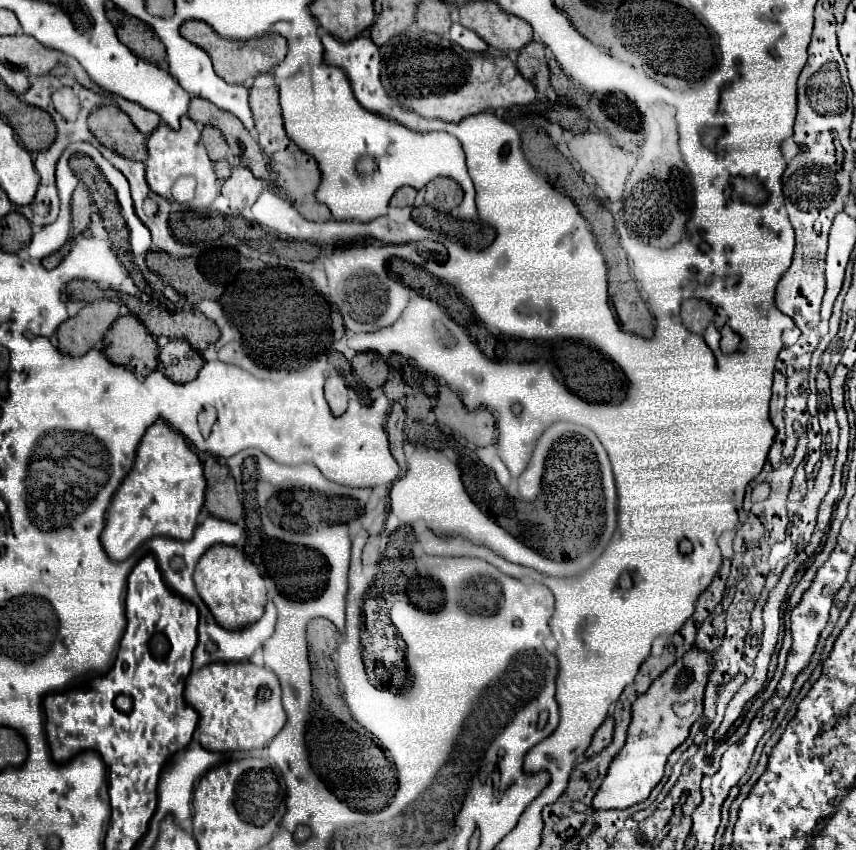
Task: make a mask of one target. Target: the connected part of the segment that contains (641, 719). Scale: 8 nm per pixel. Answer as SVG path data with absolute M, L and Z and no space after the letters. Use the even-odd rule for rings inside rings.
M690 647L670 669L666 669L646 693L642 693L632 705L632 723L628 729L628 739L624 749L614 757L608 767L608 775L598 789L592 807L594 809L626 809L640 801L646 801L650 791L660 783L664 775L664 765L670 753L688 737L692 723L702 715L704 687L708 683L714 661L710 653ZM688 699L696 701L696 709L690 717L680 719L674 713L674 703L684 703Z

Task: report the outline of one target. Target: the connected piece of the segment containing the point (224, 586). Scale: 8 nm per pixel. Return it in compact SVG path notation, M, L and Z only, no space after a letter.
M230 545L210 547L196 565L194 585L198 595L214 615L216 623L228 631L248 627L256 623L264 613L264 605L266 605L264 579L260 577L256 565L236 547Z

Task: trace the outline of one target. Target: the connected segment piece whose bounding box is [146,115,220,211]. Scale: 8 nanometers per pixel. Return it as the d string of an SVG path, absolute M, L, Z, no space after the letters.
M184 115L180 119L180 131L172 131L168 125L160 125L150 137L148 137L148 161L146 161L146 179L148 185L154 193L158 193L160 197L172 201L170 195L170 187L174 185L174 181L182 175L194 175L198 179L198 189L196 189L196 199L192 203L194 211L204 211L212 205L212 201L216 199L218 191L220 191L220 183L214 175L212 169L212 161L200 141L200 127L188 117Z

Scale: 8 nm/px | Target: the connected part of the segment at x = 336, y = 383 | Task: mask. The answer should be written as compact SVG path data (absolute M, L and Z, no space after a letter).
M336 375L336 377L330 377L326 379L326 385L324 385L324 393L326 393L326 401L330 405L330 411L334 417L342 415L348 407L348 387L344 385L342 377Z

